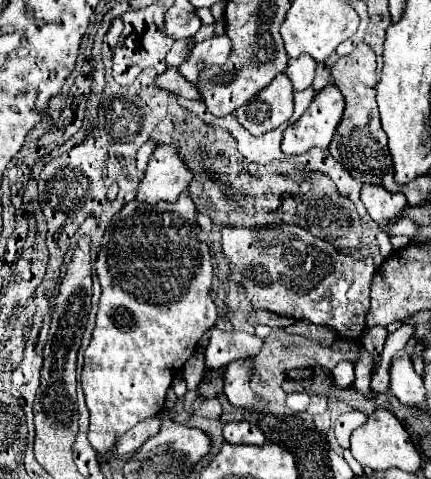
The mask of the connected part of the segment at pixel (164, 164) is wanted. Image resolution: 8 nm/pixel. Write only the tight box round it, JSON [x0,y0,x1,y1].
[136,145,192,203]

